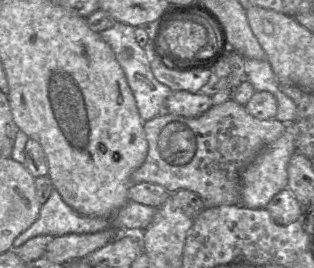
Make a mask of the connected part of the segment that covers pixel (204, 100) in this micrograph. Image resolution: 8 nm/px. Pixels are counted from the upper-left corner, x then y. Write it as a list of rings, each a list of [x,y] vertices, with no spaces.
[[[177,91],[173,92],[165,101],[163,113],[196,118],[208,111],[212,106],[212,99],[209,94]]]

